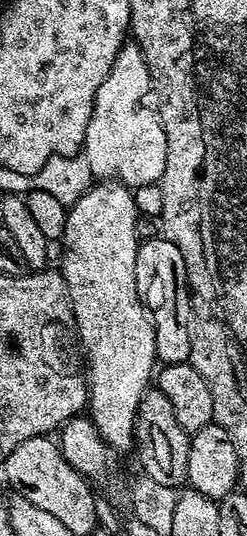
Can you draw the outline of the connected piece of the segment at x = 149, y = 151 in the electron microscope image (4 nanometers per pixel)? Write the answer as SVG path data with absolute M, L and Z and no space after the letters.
M127 42L94 99L84 145L91 177L125 184L131 189L161 181L166 165L166 135L161 119L142 105L149 92L152 92L152 81L146 59L137 43Z

